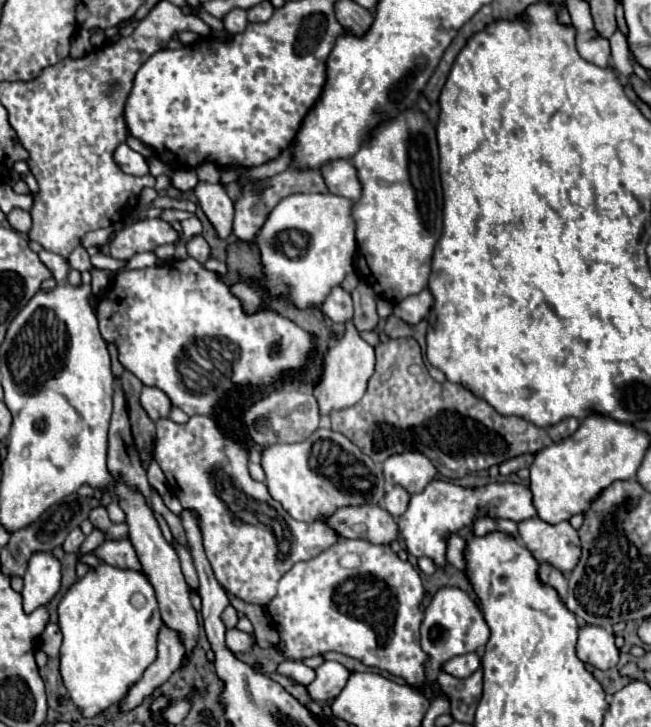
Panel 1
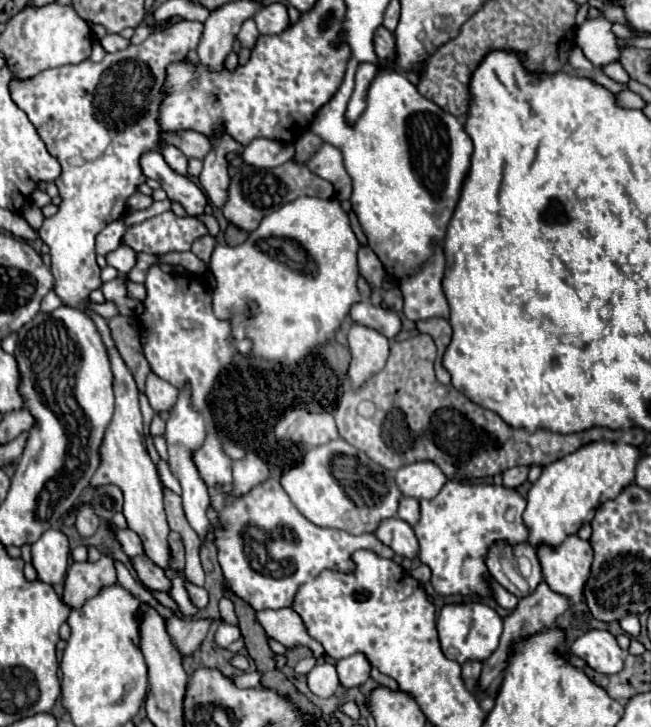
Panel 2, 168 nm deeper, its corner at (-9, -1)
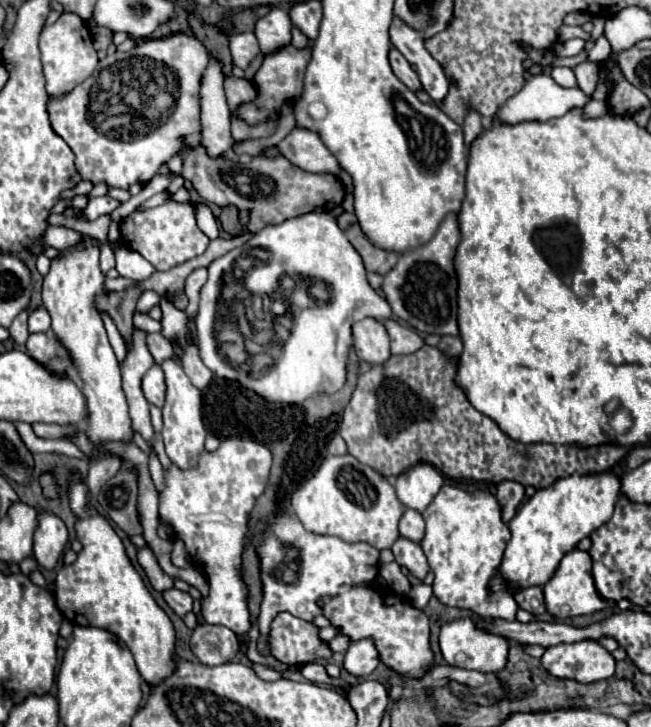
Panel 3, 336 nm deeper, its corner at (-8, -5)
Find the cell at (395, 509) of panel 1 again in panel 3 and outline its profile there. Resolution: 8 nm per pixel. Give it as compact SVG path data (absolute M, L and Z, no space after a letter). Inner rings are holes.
M405 509L401 521L399 521L399 533L407 539L413 539L415 543L421 541L421 535L425 533L425 521L419 511Z

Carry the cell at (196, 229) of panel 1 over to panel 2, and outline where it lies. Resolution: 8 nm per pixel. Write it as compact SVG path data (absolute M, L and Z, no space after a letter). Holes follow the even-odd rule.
M210 235L198 239L198 241L192 245L192 253L194 253L198 259L204 261L206 269L208 269L208 261L210 261L210 255L212 255L212 251L214 251L214 245L216 245L216 241L214 241Z

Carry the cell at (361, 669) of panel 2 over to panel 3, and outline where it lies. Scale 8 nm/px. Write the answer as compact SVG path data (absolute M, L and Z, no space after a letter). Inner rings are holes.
M361 639L361 641L349 645L349 649L345 653L343 667L351 675L363 679L363 677L371 675L377 665L379 665L379 657L377 657L373 643L369 643L369 639Z

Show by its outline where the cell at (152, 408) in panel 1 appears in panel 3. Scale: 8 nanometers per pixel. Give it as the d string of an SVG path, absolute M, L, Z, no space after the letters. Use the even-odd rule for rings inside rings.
M151 367L145 373L145 377L141 381L141 389L149 403L153 403L155 407L163 407L163 403L165 403L165 375L163 375L161 367Z

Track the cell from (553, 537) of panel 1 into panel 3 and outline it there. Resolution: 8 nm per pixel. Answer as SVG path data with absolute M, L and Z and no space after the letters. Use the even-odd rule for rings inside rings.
M573 549L573 551L563 555L555 575L543 585L543 593L545 593L547 611L557 619L567 619L567 617L577 617L577 615L591 615L591 613L601 611L609 605L603 599L597 599L593 575L591 575L591 557L589 557L587 551L579 551L579 549Z

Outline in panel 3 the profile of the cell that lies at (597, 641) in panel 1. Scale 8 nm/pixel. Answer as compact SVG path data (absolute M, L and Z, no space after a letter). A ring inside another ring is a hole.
M595 639L547 647L541 663L551 675L581 683L609 679L615 673L613 655Z

